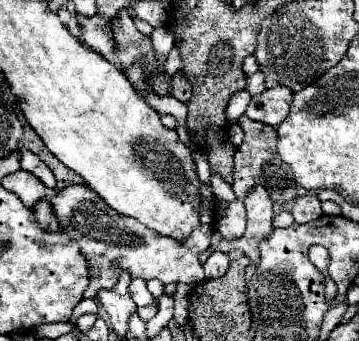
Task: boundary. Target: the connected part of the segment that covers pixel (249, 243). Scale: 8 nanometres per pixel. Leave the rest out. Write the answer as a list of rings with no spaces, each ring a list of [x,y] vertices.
[[[254,186],[250,190],[250,194],[246,196],[244,206],[248,212],[246,232],[236,242],[224,242],[226,244],[224,248],[242,248],[246,252],[246,256],[250,258],[250,264],[254,266],[260,258],[260,252],[258,252],[260,240],[268,238],[270,232],[274,230],[274,226],[272,226],[272,216],[274,216],[272,200],[270,200],[264,186]]]

